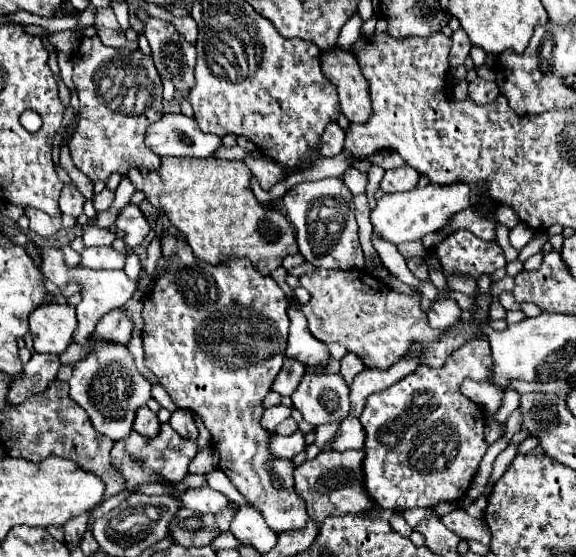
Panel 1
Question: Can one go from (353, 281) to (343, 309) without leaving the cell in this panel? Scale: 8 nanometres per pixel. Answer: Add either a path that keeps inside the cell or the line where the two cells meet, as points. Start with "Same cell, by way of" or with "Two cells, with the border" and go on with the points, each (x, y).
Same cell, by way of (345, 295)

